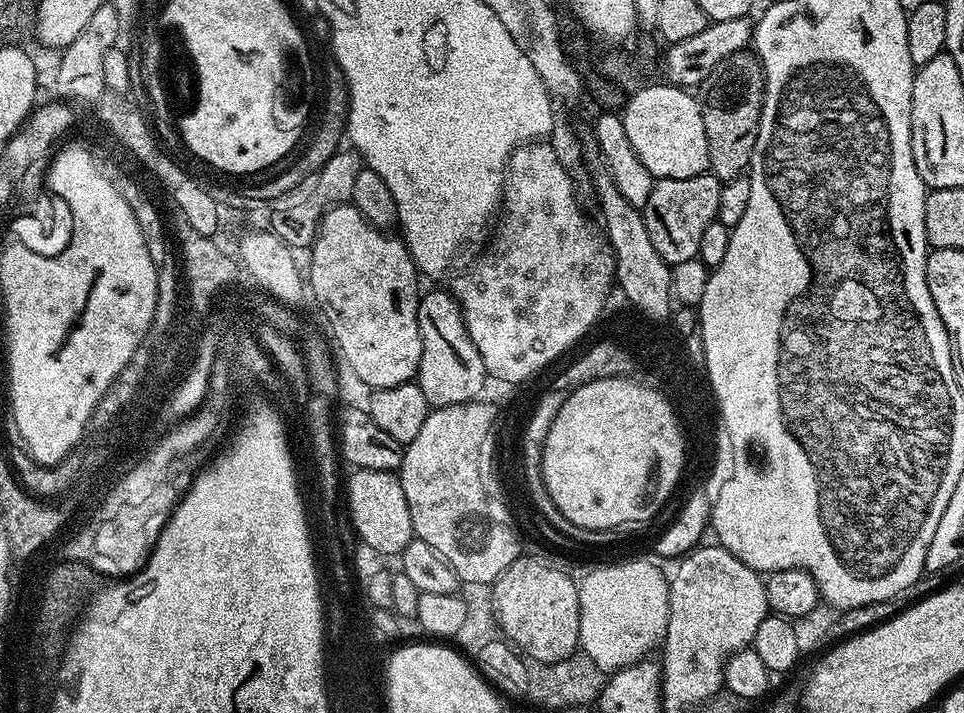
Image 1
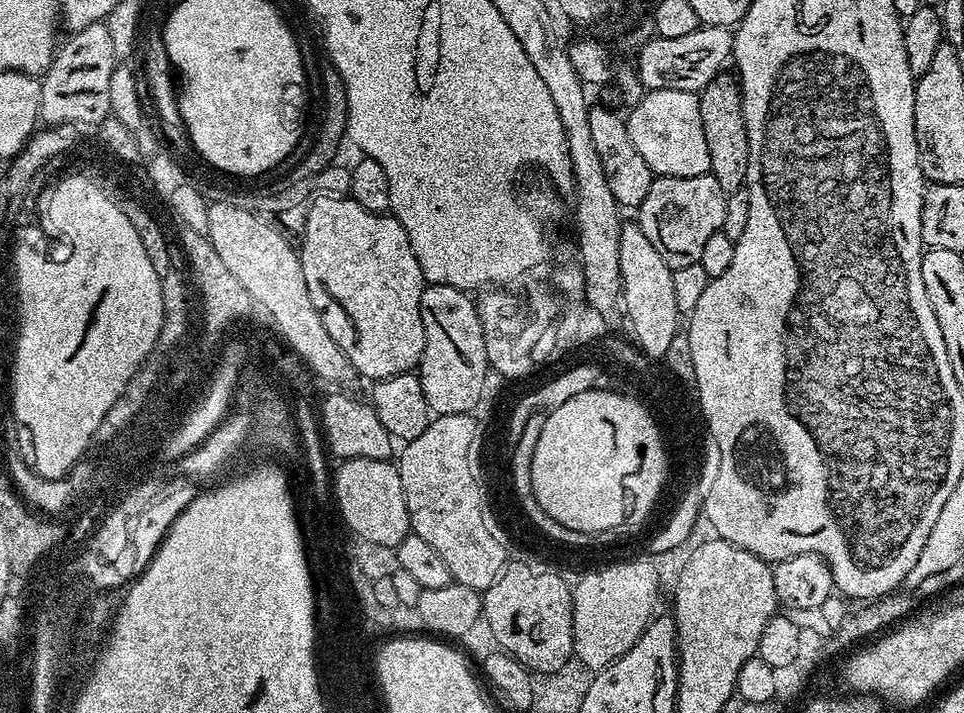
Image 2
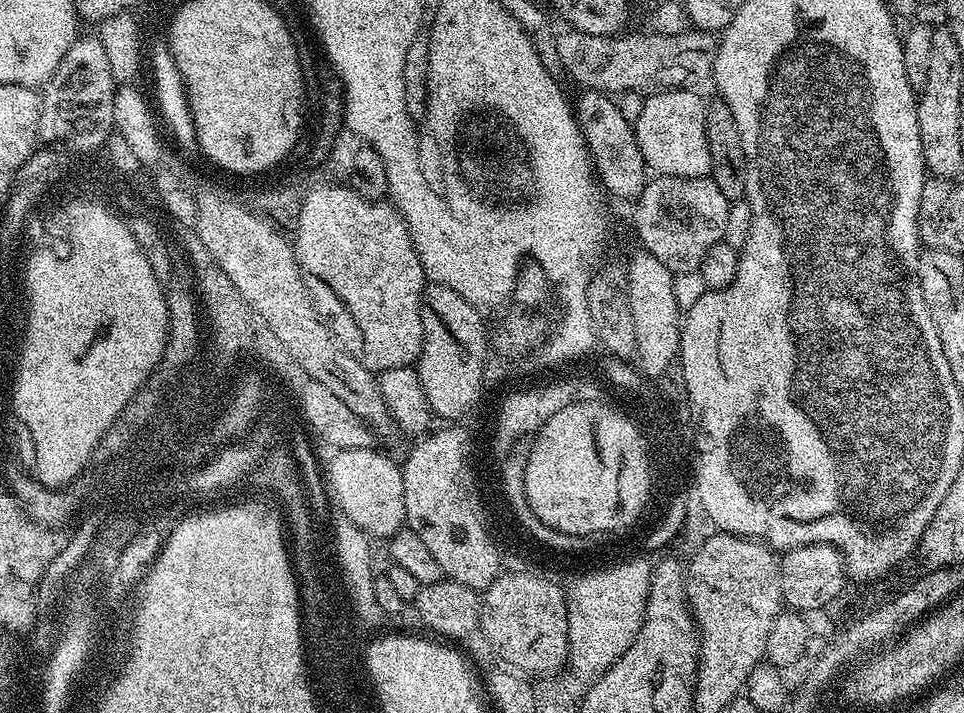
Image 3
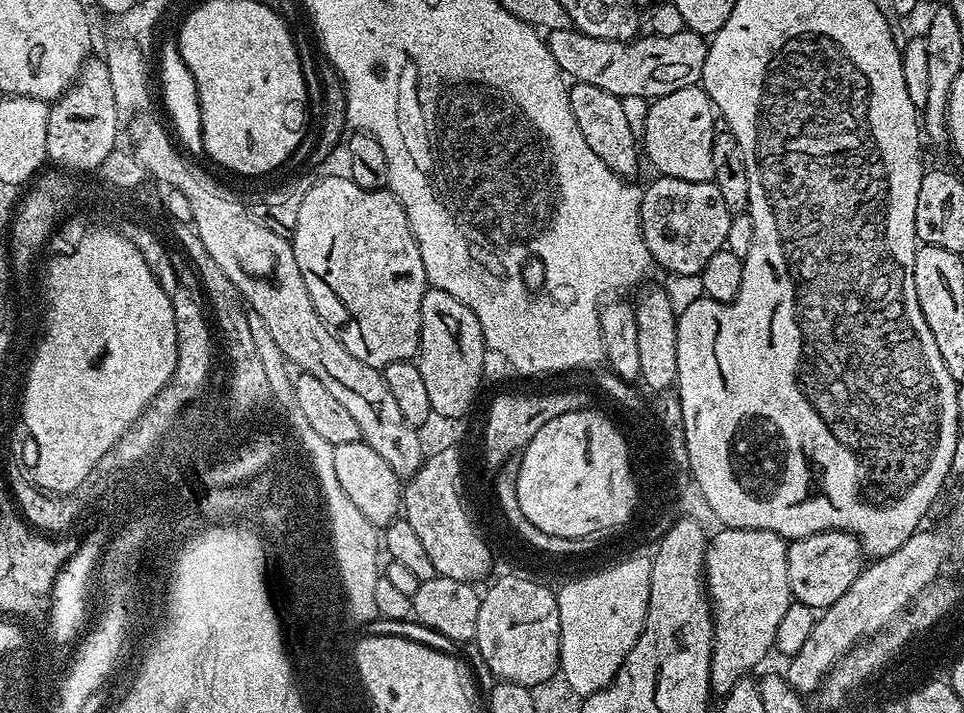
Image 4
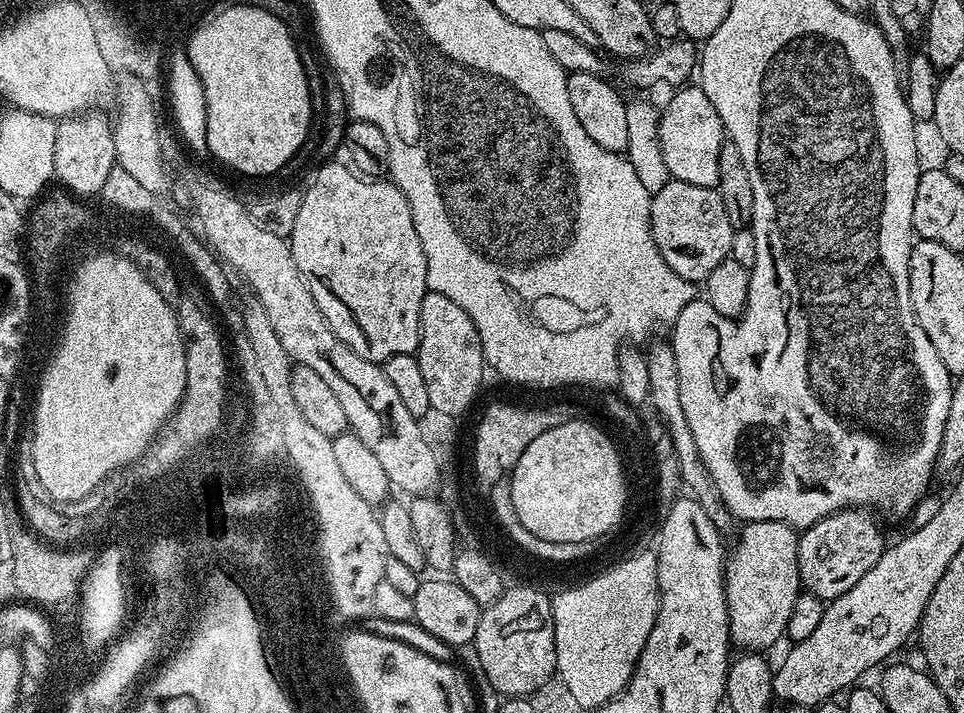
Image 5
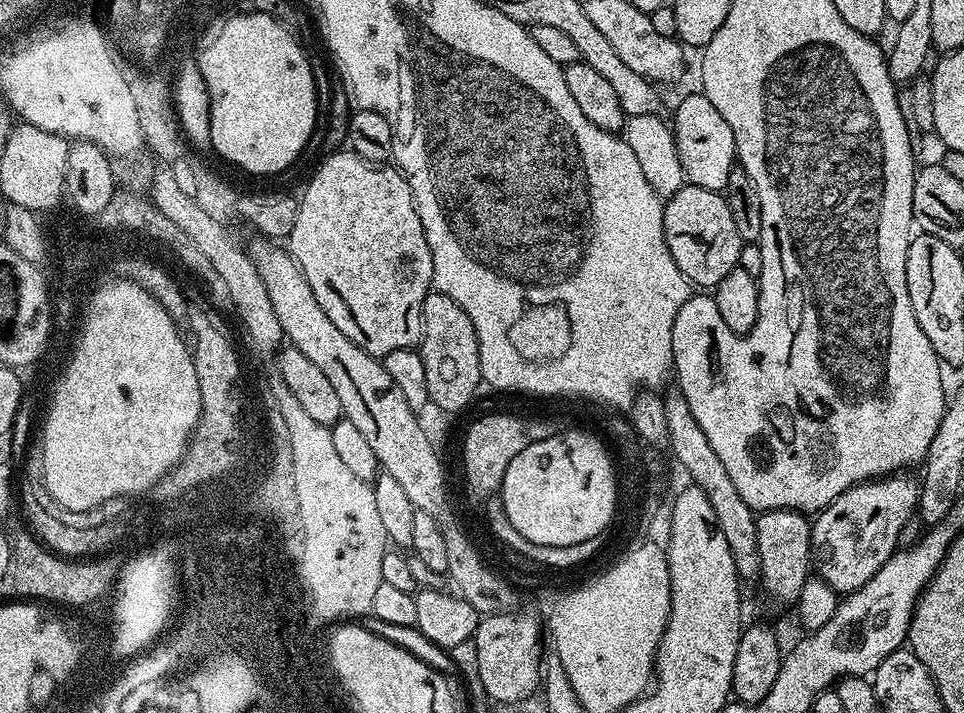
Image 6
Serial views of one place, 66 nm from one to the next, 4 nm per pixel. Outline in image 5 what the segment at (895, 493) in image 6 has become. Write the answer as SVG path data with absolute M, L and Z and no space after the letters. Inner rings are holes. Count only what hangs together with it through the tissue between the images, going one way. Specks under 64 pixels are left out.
M859 507L831 512L803 529L798 536L798 574L803 591L812 592L822 601L831 602L846 594L878 558L882 558L886 539L880 528Z

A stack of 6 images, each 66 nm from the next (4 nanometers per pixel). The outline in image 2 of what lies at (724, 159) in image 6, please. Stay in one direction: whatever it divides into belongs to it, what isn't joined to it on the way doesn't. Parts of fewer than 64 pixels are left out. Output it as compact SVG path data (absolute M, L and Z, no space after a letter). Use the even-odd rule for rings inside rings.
M648 90L642 102L631 105L627 113L630 138L638 154L656 176L694 178L710 173L710 150L706 150L706 134L702 130L700 97L682 90Z

